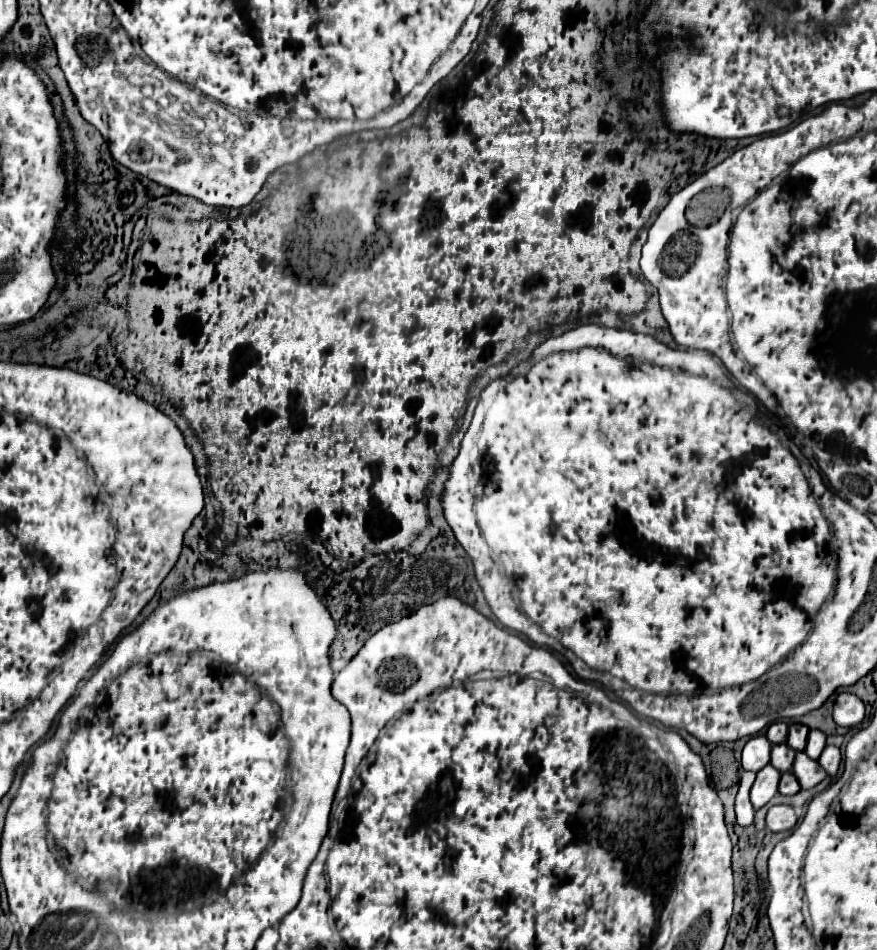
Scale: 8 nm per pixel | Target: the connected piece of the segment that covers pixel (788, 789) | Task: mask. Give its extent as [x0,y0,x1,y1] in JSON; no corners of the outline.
[779,772,801,796]

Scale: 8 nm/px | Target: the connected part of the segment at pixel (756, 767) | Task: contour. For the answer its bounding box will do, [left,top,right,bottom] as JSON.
[741,734,771,772]

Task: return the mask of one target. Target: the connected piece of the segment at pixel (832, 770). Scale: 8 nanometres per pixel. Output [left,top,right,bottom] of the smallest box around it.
[819,746,841,776]

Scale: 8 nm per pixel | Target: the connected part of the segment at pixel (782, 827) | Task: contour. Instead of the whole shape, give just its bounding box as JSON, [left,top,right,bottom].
[767,806,797,832]

